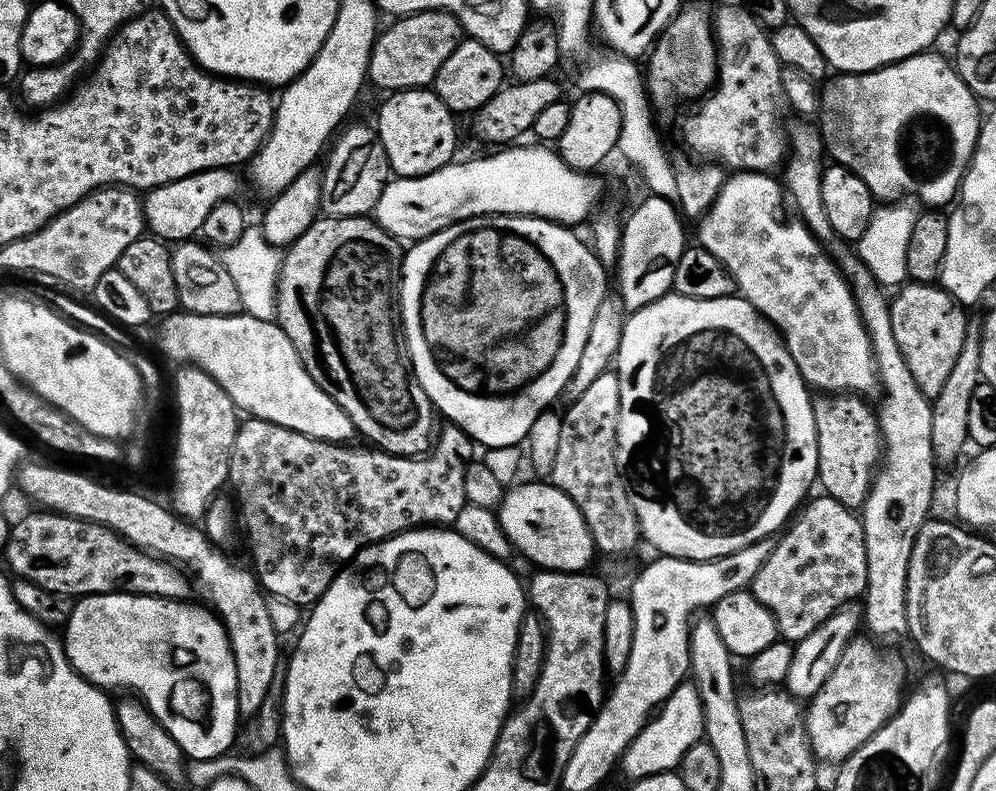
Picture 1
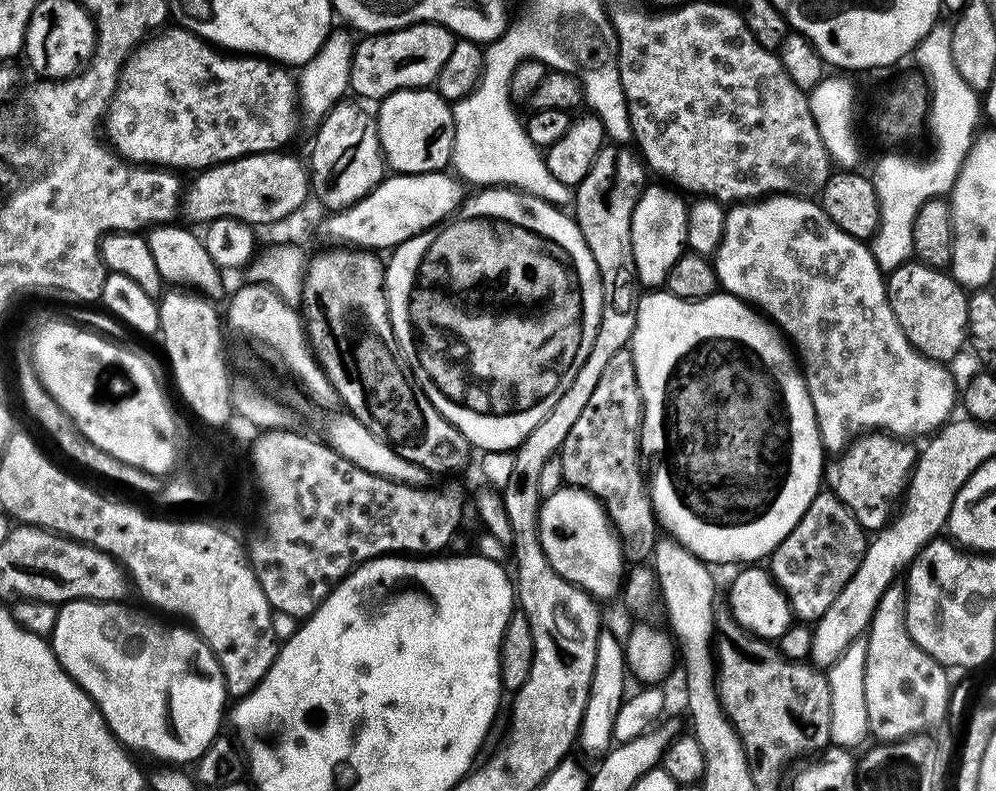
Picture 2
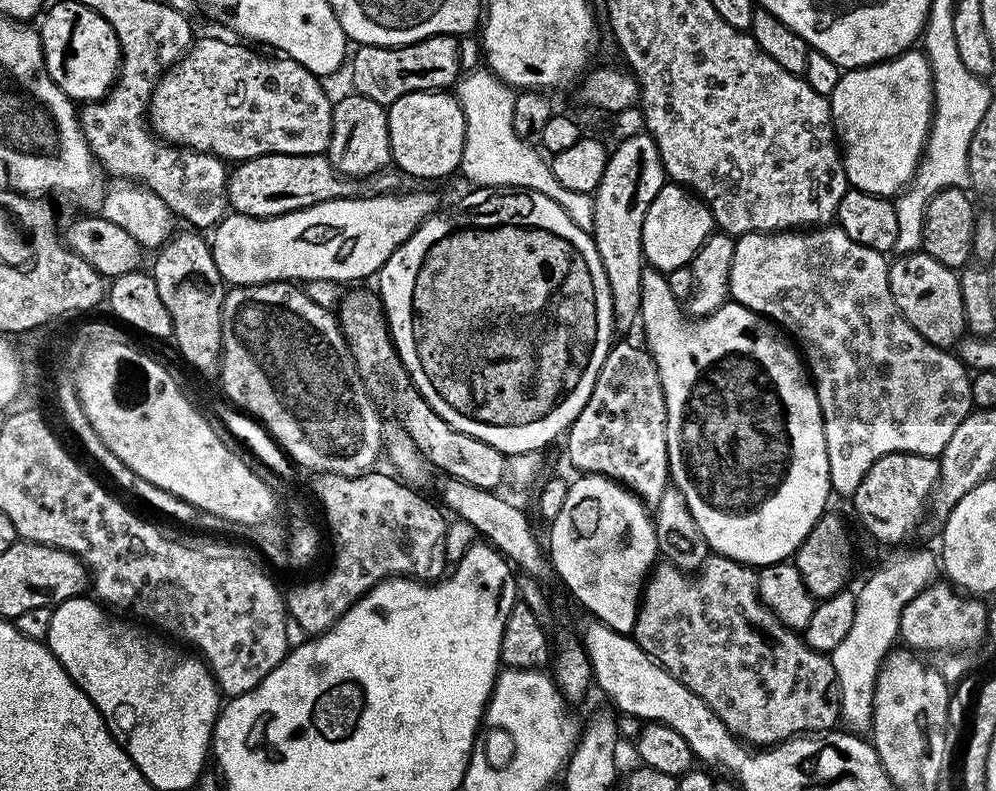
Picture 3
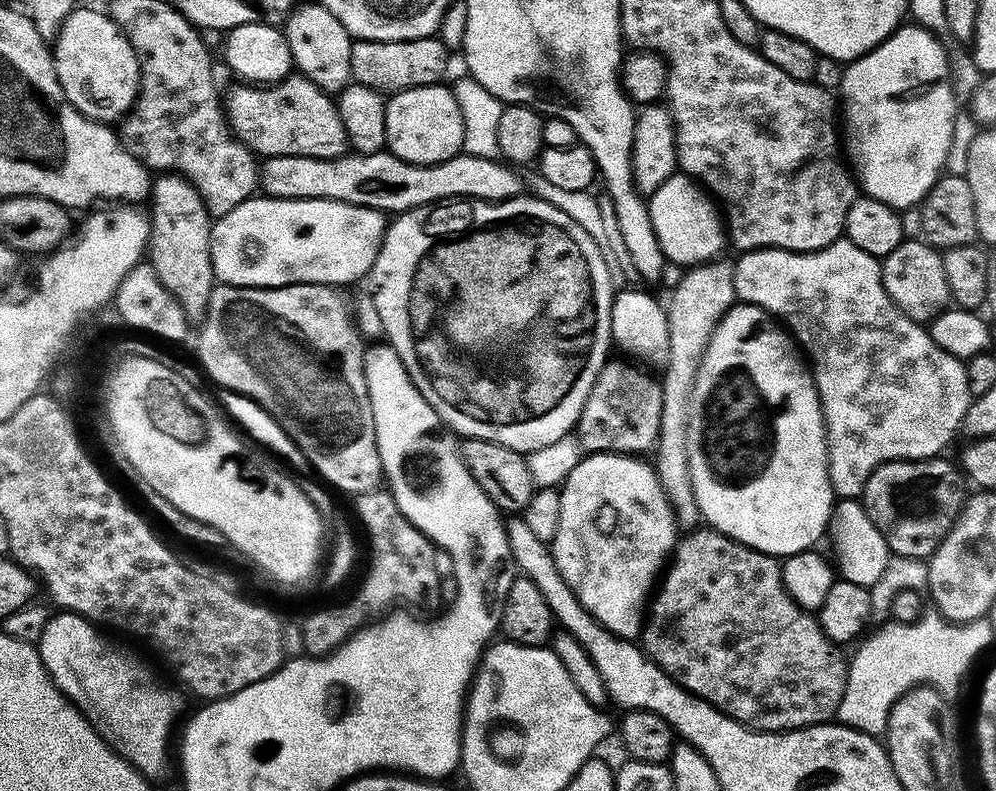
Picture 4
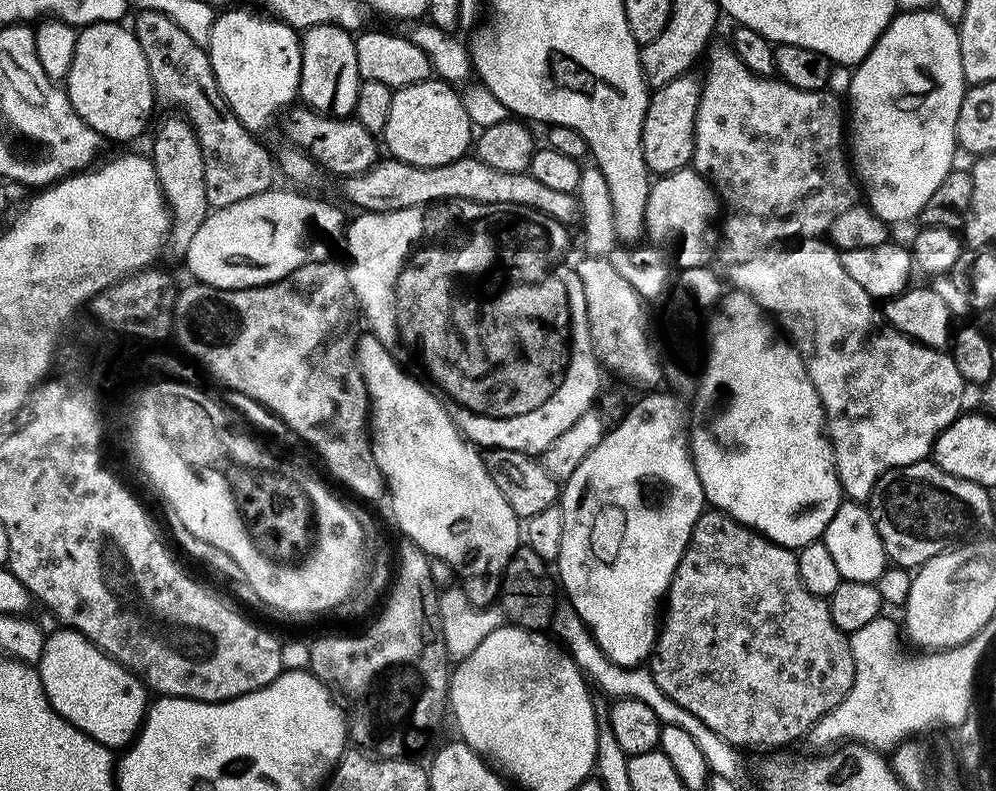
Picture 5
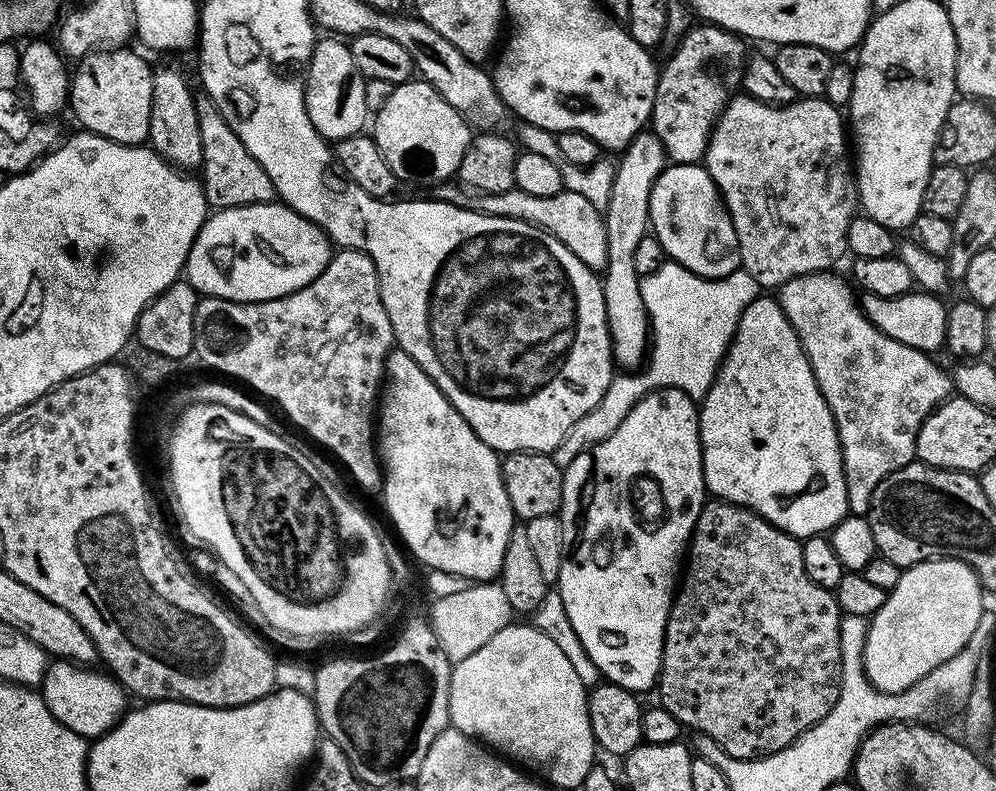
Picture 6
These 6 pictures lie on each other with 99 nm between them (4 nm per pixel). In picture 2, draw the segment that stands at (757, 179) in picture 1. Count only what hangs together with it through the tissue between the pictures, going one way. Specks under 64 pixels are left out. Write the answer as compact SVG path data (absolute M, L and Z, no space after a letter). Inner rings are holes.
M781 194L765 196L758 200L729 207L724 218L722 242L716 247L714 253L714 267L719 287L727 295L736 296L739 300L743 300L745 304L759 310L790 341L791 347L798 357L799 367L804 374L804 384L808 387L808 393L812 399L814 414L820 431L820 440L824 444L825 453L843 453L844 449L853 440L869 430L883 432L897 438L912 438L908 436L924 435L924 437L927 437L949 423L950 417L953 415L953 413L951 414L952 407L958 404L958 384L956 388L956 380L952 377L951 370L948 369L951 367L939 360L926 358L908 341L906 334L902 334L902 328L898 326L898 318L894 318L894 310L888 301L885 273L872 256L871 247L865 241L855 240L850 234L846 234L841 228L834 226L832 219L825 214L823 207L815 199Z

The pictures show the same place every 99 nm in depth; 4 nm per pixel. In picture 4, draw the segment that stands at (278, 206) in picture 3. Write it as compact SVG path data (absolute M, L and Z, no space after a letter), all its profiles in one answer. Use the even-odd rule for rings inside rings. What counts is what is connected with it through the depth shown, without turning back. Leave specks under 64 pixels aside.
M385 150L363 154L345 154L336 160L305 156L269 156L260 164L259 187L263 195L283 200L337 200L354 206L366 206L385 214L408 212L427 204L438 204L457 198L469 200L509 200L525 191L515 167L499 159L457 154L437 164L411 164Z

